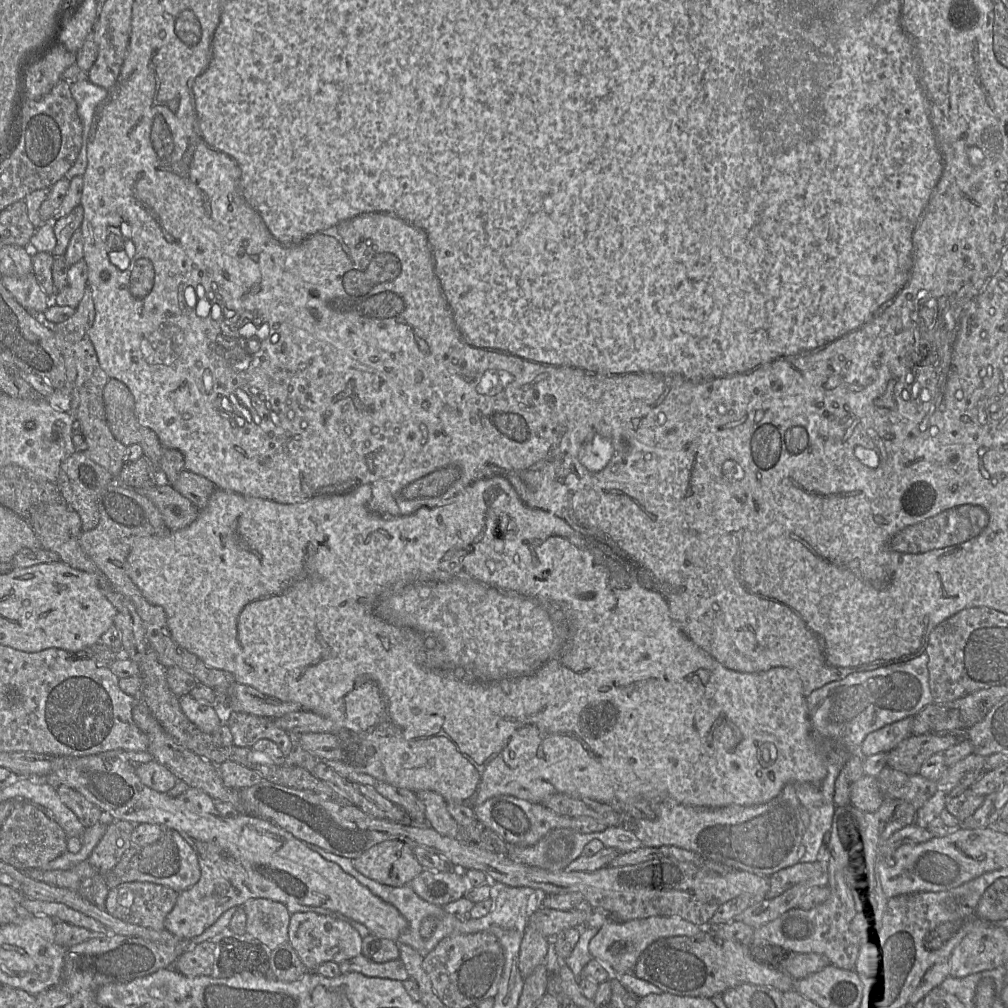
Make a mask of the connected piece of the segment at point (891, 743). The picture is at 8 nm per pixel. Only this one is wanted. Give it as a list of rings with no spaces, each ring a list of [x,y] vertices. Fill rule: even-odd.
[[[906,717],[868,734],[860,746],[859,754],[867,758],[878,753],[890,752],[912,735],[913,717]]]

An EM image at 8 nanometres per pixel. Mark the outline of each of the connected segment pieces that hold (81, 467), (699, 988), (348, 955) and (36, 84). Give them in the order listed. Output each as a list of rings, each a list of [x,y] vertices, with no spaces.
[[[81,451],[74,452],[61,463],[56,484],[64,502],[79,514],[82,531],[98,525],[99,494],[114,479]]]
[[[703,928],[694,936],[656,940],[643,951],[632,973],[663,992],[680,996],[711,998],[742,984],[772,987],[781,993],[793,989],[793,978],[779,968],[771,968],[755,961],[749,954],[747,944],[717,939],[713,936],[712,929]]]
[[[297,912],[290,916],[288,943],[297,952],[308,971],[314,971],[324,962],[339,963],[360,955],[362,938],[351,925],[343,920],[315,912]]]
[[[61,44],[43,60],[35,63],[26,75],[28,99],[39,100],[63,78],[64,71],[76,63],[76,53]]]

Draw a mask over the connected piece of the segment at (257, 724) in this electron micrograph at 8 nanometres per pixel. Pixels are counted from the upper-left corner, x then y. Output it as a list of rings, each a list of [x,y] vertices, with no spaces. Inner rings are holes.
[[[228,711],[225,712],[224,722],[229,727],[236,746],[252,747],[258,740],[268,739],[275,742],[285,756],[291,751],[290,735],[276,726],[272,718]]]

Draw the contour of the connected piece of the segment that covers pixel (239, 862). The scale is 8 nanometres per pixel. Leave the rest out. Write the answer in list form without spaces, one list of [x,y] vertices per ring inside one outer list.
[[[100,754],[81,756],[81,757],[55,757],[54,758],[54,769],[44,778],[33,778],[33,779],[42,779],[42,782],[46,782],[52,785],[54,788],[58,788],[62,785],[68,786],[80,794],[82,794],[88,801],[99,807],[103,812],[109,813],[114,820],[123,820],[131,822],[135,825],[148,823],[148,824],[157,824],[164,828],[167,831],[177,831],[186,841],[187,843],[194,849],[196,855],[198,857],[201,876],[199,881],[193,885],[192,887],[180,892],[178,894],[175,906],[169,912],[169,914],[165,918],[165,927],[164,929],[169,931],[179,940],[189,940],[196,936],[199,936],[203,933],[208,927],[210,927],[215,921],[228,909],[232,907],[243,907],[243,905],[249,899],[255,898],[266,898],[271,899],[276,902],[280,902],[285,904],[301,904],[305,906],[317,906],[325,909],[329,909],[332,911],[337,911],[344,916],[363,924],[369,931],[370,934],[373,934],[377,937],[382,937],[386,939],[390,939],[396,941],[397,938],[406,930],[407,921],[403,917],[403,915],[395,908],[393,905],[383,901],[378,896],[374,895],[367,887],[362,885],[358,880],[356,880],[353,876],[346,873],[338,864],[328,861],[324,859],[317,852],[310,850],[306,843],[295,838],[291,833],[286,830],[278,827],[276,824],[272,823],[267,819],[263,819],[261,817],[257,817],[254,815],[248,815],[246,813],[240,813],[235,817],[225,817],[222,816],[217,809],[215,808],[215,801],[204,791],[189,787],[184,793],[177,797],[171,797],[167,793],[157,792],[146,785],[144,785],[139,777],[136,774],[136,766],[129,762],[123,756],[115,756],[115,757],[105,757]]]

